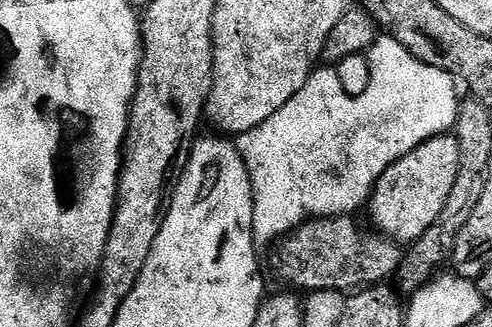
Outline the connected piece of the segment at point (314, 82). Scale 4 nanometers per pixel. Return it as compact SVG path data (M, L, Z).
M380 36L368 50L371 81L365 97L351 96L342 86L335 68L313 70L306 86L298 91L265 123L239 134L234 144L248 168L254 199L252 234L261 246L279 242L293 229L317 217L343 217L355 214L355 209L367 206L376 180L398 159L414 151L431 137L443 137L456 128L461 94L456 94L458 82L446 71L414 59L402 43L393 37Z

